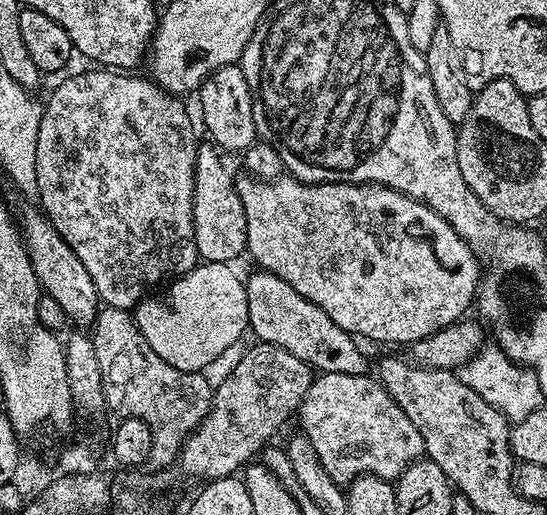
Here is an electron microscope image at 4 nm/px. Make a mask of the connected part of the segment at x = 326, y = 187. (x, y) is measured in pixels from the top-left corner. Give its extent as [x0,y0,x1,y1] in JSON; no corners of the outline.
[235,174,482,346]

